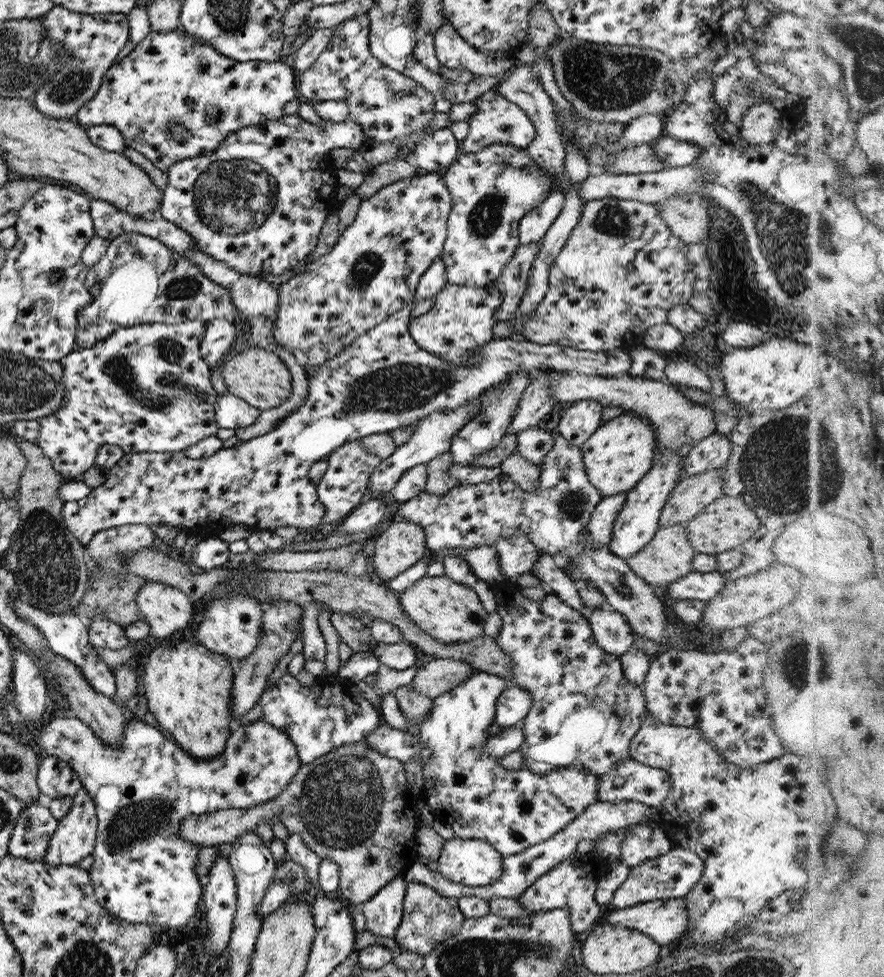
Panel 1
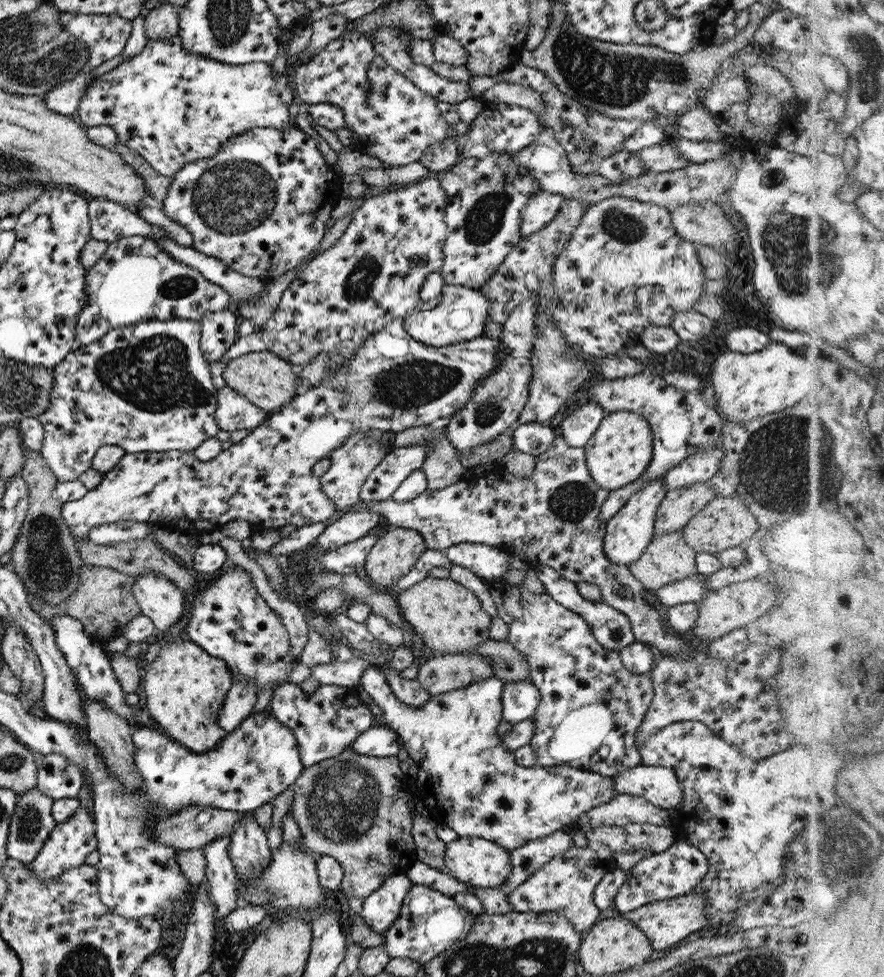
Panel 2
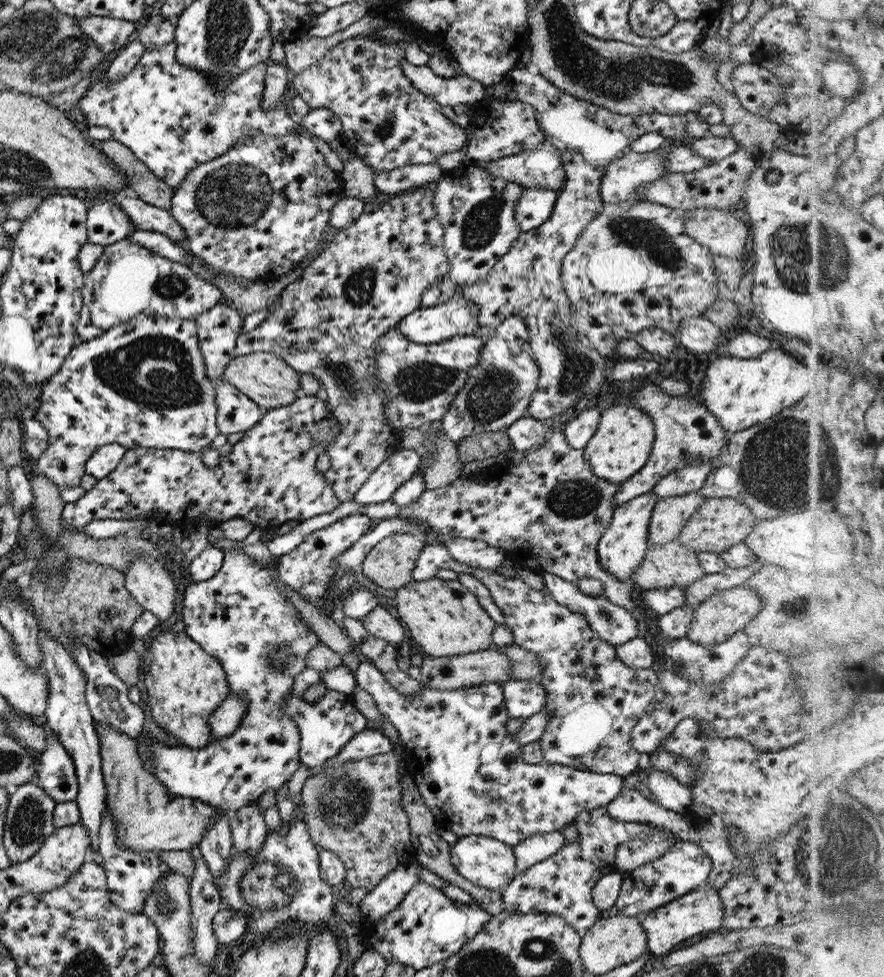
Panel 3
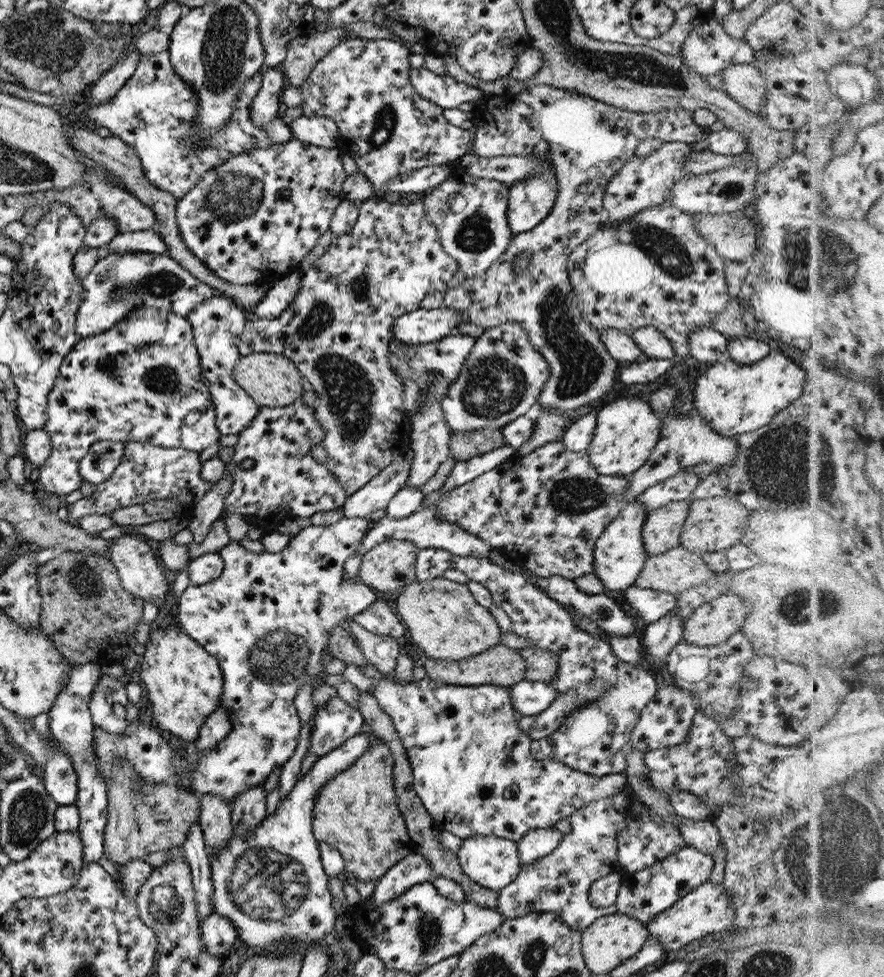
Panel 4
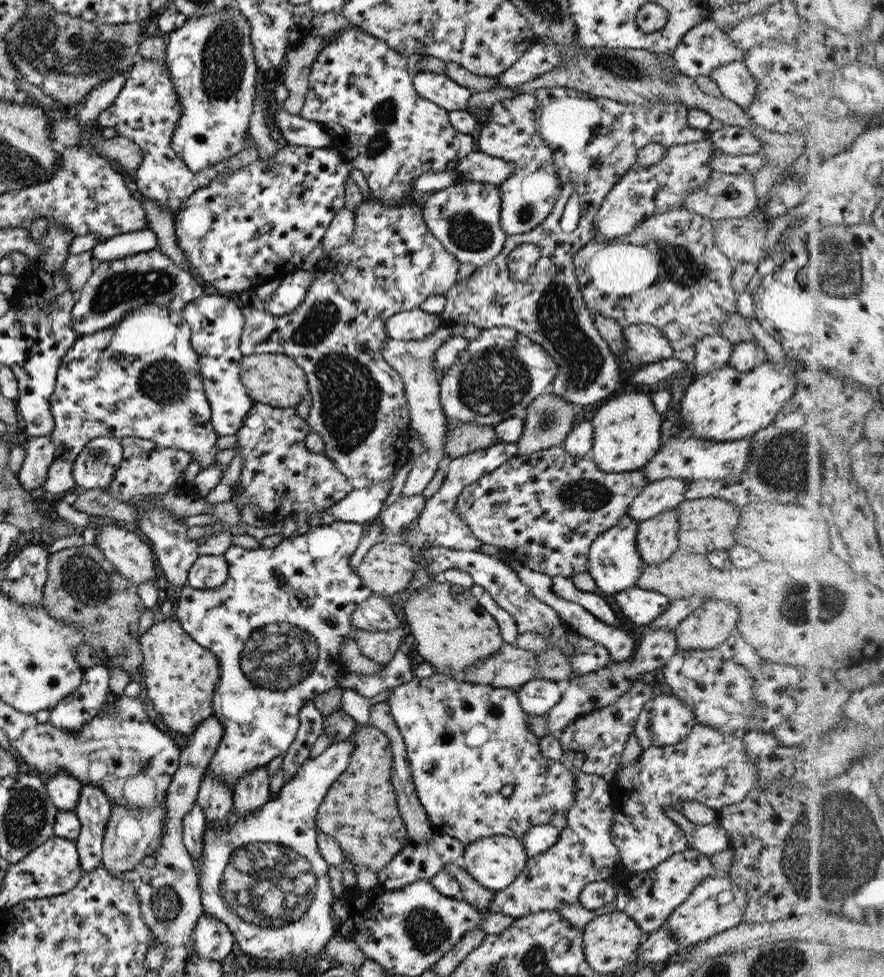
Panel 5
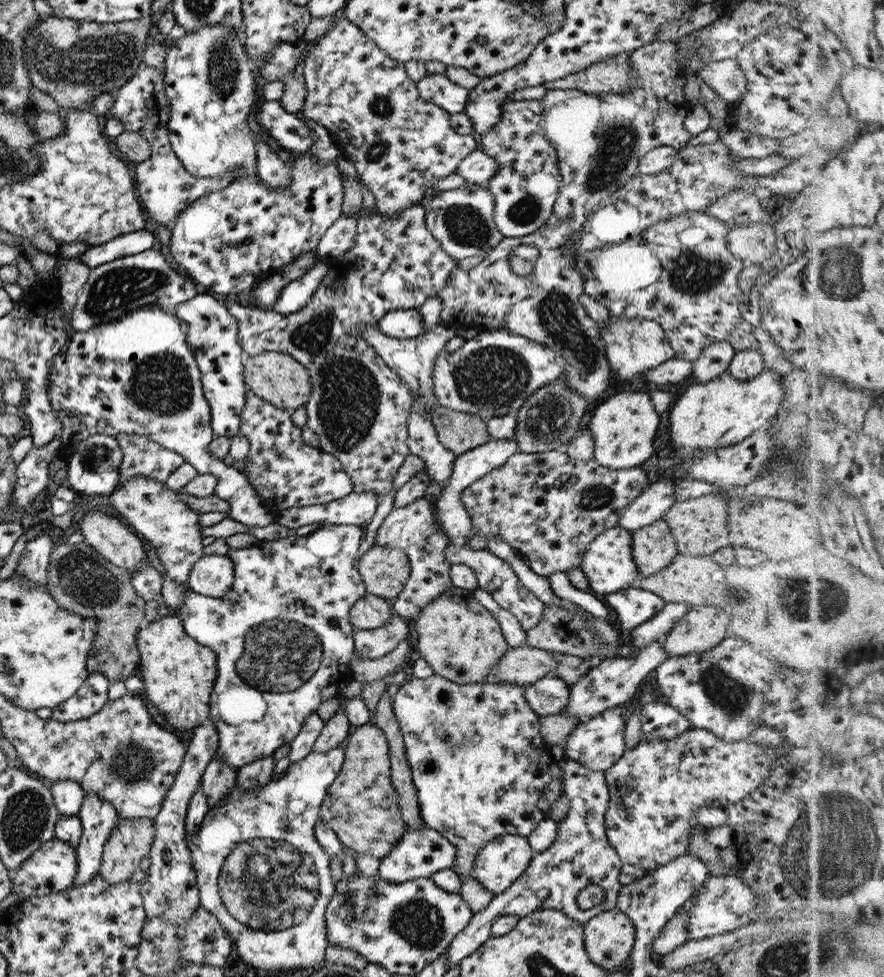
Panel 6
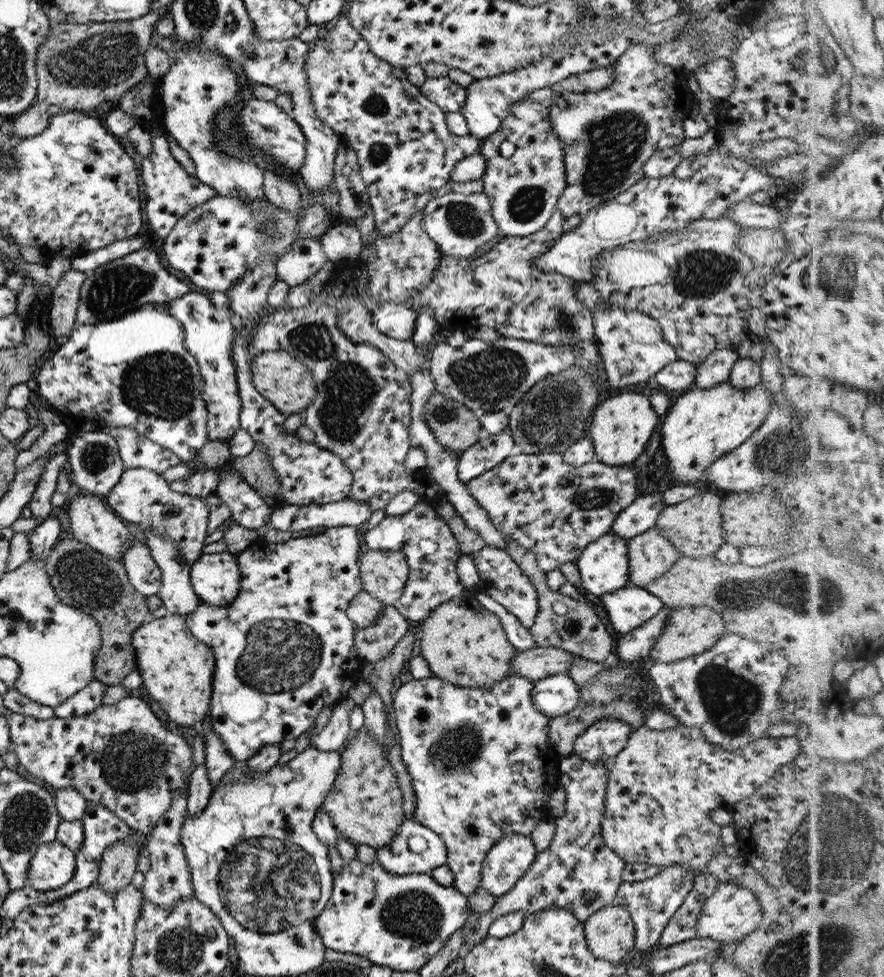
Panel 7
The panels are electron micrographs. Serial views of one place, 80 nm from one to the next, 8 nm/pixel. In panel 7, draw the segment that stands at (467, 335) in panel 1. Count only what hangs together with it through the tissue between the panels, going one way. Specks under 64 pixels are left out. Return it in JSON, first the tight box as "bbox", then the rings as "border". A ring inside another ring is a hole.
{"bbox":[370,301,416,340],"border":[[[379,301],[371,312],[370,323],[389,338],[407,340],[413,332],[416,314],[410,307]]]}

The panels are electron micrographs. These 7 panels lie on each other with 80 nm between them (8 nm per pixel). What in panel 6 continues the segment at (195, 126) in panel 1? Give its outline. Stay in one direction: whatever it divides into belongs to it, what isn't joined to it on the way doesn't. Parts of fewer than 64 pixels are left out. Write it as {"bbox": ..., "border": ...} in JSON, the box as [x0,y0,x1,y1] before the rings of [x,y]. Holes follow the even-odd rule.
{"bbox":[104,63,236,225],"border":[[[140,63],[133,77],[126,80],[116,90],[113,99],[111,108],[104,114],[105,119],[117,119],[123,123],[123,131],[144,136],[150,144],[149,158],[135,165],[135,177],[133,178],[141,208],[145,216],[150,216],[150,223],[171,225],[179,213],[189,207],[193,200],[215,192],[219,188],[225,188],[225,185],[233,180],[236,168],[226,170],[217,178],[191,176],[171,150],[167,130],[169,105],[164,95],[163,70]]]}

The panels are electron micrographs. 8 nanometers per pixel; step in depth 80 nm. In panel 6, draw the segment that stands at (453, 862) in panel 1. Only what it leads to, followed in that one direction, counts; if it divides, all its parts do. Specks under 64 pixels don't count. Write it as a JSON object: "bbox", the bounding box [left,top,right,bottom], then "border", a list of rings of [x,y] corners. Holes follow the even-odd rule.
{"bbox":[469,836,532,895],"border":[[[496,836],[477,851],[469,877],[492,895],[500,894],[521,876],[532,855],[526,837]]]}

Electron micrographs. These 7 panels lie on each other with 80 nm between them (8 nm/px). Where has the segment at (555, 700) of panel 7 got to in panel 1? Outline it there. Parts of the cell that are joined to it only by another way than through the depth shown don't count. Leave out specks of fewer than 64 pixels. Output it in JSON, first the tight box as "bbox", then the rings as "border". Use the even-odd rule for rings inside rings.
{"bbox":[493,684,532,729],"border":[[[510,684],[497,697],[493,723],[504,729],[521,722],[529,712],[531,701],[532,696],[527,690]]]}

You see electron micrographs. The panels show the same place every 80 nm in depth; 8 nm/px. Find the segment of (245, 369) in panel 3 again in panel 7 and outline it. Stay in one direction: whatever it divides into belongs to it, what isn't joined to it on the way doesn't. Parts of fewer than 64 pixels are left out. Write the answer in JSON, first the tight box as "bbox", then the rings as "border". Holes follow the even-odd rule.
{"bbox":[250,351,318,416],"border":[[[265,351],[254,354],[250,359],[250,367],[253,388],[285,416],[305,412],[318,395],[311,371],[289,352]]]}

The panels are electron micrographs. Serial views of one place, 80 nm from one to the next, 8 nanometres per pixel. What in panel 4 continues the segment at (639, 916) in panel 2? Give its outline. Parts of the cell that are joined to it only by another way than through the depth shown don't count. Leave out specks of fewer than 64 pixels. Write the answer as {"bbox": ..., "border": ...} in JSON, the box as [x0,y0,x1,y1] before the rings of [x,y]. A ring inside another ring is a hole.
{"bbox":[644,881,733,953],"border":[[[706,881],[693,888],[667,910],[653,917],[649,923],[644,924],[644,927],[649,935],[653,935],[654,939],[658,940],[664,952],[668,953],[678,951],[694,942],[693,940],[699,941],[707,934],[726,933],[731,929],[731,923],[733,923],[733,906],[725,898],[723,885]]]}

